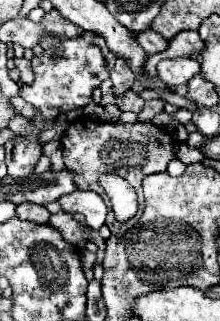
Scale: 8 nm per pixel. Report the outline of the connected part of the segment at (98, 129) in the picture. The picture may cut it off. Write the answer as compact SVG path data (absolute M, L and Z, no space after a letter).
M81 116L81 118L77 118L77 120L73 120L73 122L69 124L67 132L65 132L63 138L61 138L61 146L63 146L63 160L65 160L65 166L67 166L69 170L75 170L75 184L79 184L81 190L97 190L97 193L104 200L108 209L105 224L109 226L109 230L111 230L113 234L125 232L125 230L133 224L133 220L127 222L127 224L121 224L121 222L113 220L113 211L109 198L105 192L103 192L103 188L99 186L99 176L101 176L101 174L107 174L107 172L115 172L115 174L123 176L123 178L137 190L139 202L141 202L141 208L143 208L141 180L143 180L145 176L149 176L149 174L153 174L153 172L163 172L163 170L167 170L167 164L175 158L175 138L173 138L173 134L169 134L165 128L159 128L159 126L155 126L155 124L143 124L143 122L137 122L137 124L109 124L109 122L95 122L95 120L91 120L91 118L83 118L83 116Z

